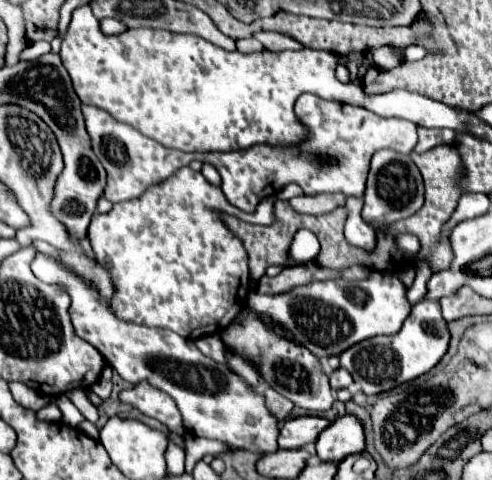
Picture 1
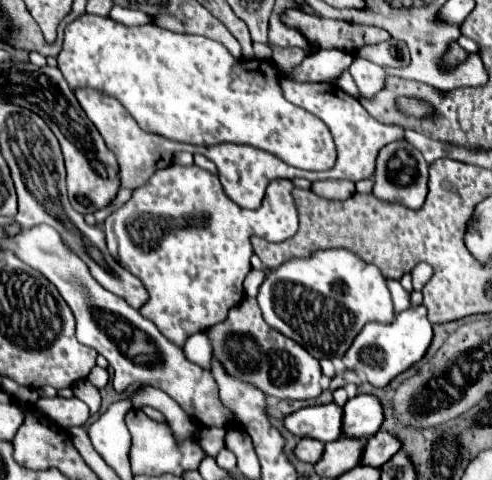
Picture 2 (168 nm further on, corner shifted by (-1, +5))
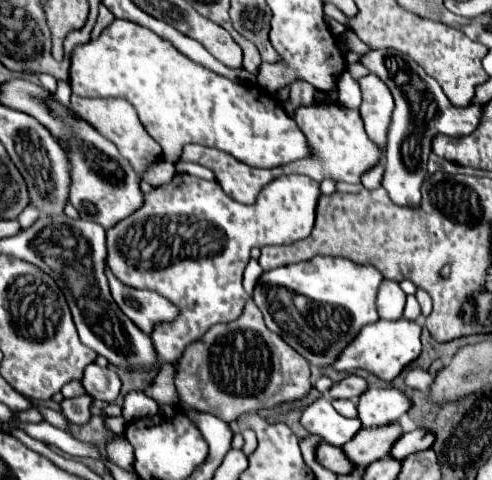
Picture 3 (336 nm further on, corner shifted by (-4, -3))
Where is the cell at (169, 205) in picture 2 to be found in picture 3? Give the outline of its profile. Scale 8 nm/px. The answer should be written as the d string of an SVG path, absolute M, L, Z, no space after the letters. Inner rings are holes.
M176 174L168 184L146 194L144 206L138 212L108 230L106 262L114 276L126 286L154 290L182 308L178 324L156 328L152 334L154 348L162 362L178 360L184 344L198 340L210 326L218 322L232 322L242 314L246 300L250 298L242 288L242 274L250 260L250 250L254 246L290 244L310 236L320 196L320 182L308 176L280 176L260 192L252 206L246 206L228 198L216 180L208 182L188 174Z

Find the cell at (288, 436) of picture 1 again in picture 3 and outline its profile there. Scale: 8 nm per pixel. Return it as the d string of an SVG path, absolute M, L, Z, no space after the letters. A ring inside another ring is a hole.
M322 396L304 410L302 426L310 434L322 436L324 442L330 442L334 446L344 446L362 428L362 422L358 422L358 418L340 416L332 408L330 400L326 396Z

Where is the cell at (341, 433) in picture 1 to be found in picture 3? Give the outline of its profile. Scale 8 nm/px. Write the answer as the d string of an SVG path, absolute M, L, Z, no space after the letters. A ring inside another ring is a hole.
M368 388L358 402L358 416L364 428L386 426L410 410L412 400L398 388Z

